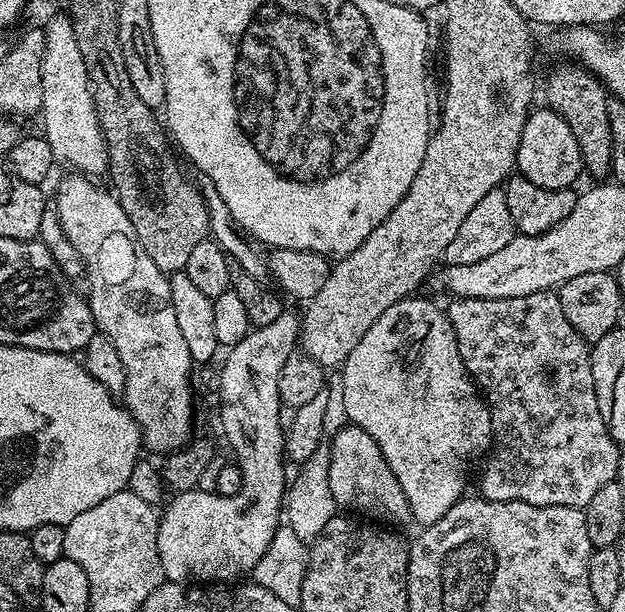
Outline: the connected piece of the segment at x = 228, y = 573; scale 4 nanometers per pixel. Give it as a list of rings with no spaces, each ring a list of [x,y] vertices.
[[[281,310],[274,322],[262,328],[253,328],[246,334],[246,338],[242,338],[242,342],[238,342],[238,346],[227,349],[225,356],[228,357],[220,370],[218,369],[218,389],[220,388],[220,400],[224,403],[220,408],[220,428],[224,431],[233,454],[237,456],[234,463],[242,474],[242,486],[238,494],[233,496],[221,496],[215,490],[177,492],[171,497],[172,501],[168,500],[163,505],[164,512],[162,508],[159,513],[158,558],[162,562],[165,581],[184,582],[189,579],[187,576],[193,576],[196,579],[193,581],[196,582],[232,582],[237,578],[247,577],[253,568],[258,566],[277,528],[282,524],[282,509],[286,499],[286,430],[279,424],[281,402],[278,380],[282,366],[293,352],[297,351],[300,321],[301,317],[297,313],[295,316],[288,310]]]

